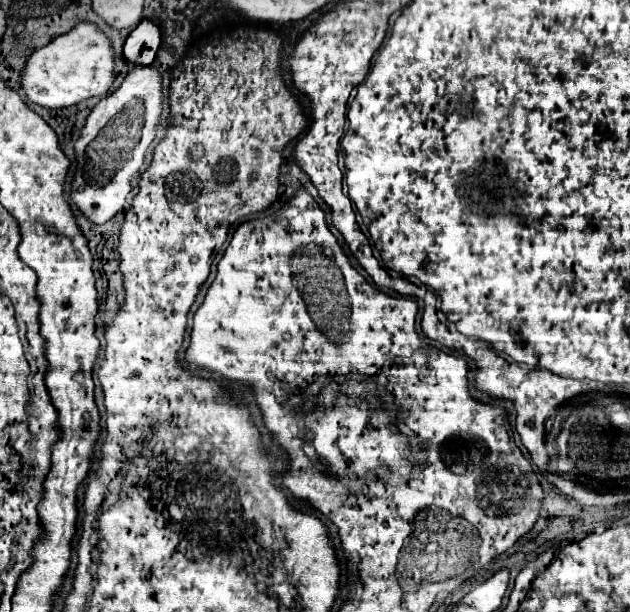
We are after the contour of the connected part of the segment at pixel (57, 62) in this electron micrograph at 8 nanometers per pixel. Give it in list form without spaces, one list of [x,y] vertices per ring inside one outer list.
[[[81,22],[73,30],[69,30],[67,34],[61,34],[55,40],[51,40],[47,46],[37,48],[27,58],[25,68],[21,70],[19,86],[25,90],[25,96],[37,106],[43,106],[43,108],[69,108],[73,104],[79,104],[81,100],[91,98],[91,96],[107,96],[113,80],[115,80],[115,72],[113,72],[111,42],[93,24]]]

